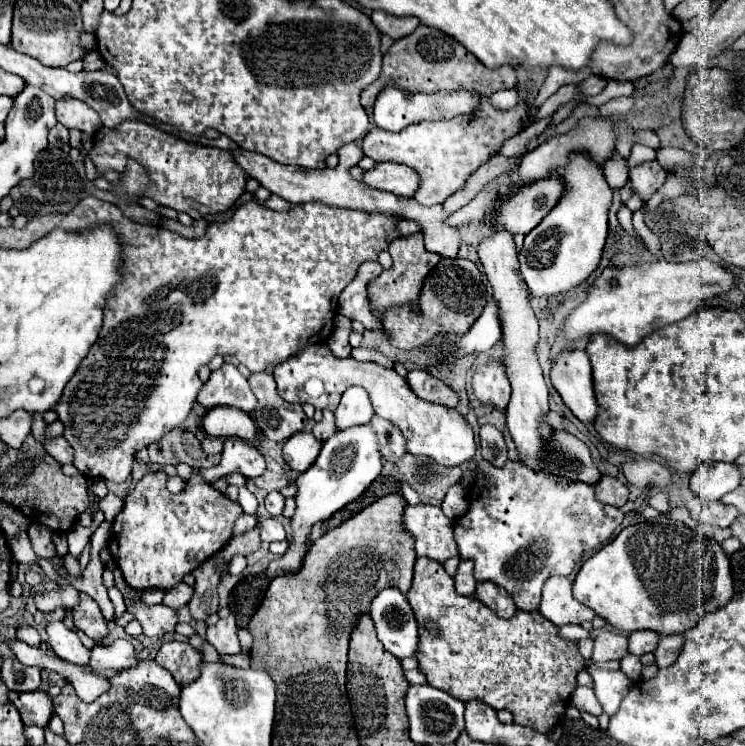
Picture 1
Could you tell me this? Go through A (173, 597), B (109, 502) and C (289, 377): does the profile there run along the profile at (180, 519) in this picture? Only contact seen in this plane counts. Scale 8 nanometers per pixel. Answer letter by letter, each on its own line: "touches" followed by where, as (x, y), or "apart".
A: touches (173, 586)
B: touches (119, 511)
C: apart

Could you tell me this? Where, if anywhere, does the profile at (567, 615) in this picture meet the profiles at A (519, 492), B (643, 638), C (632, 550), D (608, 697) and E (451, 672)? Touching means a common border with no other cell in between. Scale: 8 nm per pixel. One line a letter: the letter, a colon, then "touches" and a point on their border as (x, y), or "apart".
A: touches (544, 584)
B: apart
C: touches (580, 601)
D: apart
E: touches (547, 619)

